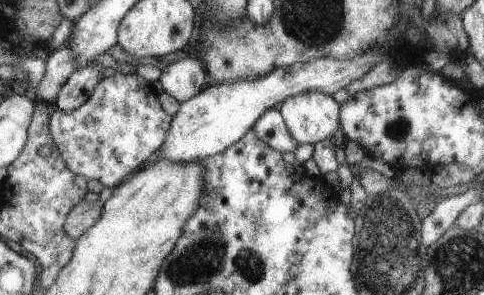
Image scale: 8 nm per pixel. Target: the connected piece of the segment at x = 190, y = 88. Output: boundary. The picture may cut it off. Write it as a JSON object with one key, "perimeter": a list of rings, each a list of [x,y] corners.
{"perimeter":[[[184,55],[178,61],[162,68],[158,80],[164,92],[174,97],[179,103],[186,102],[202,89],[204,77],[206,77],[204,70],[201,61]]]}

